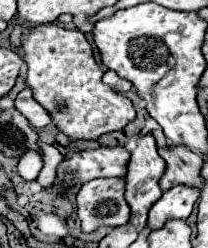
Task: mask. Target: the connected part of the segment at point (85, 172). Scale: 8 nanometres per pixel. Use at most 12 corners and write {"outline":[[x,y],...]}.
{"outline":[[128,150],[74,152],[58,166],[62,190],[74,182],[126,176]]}

